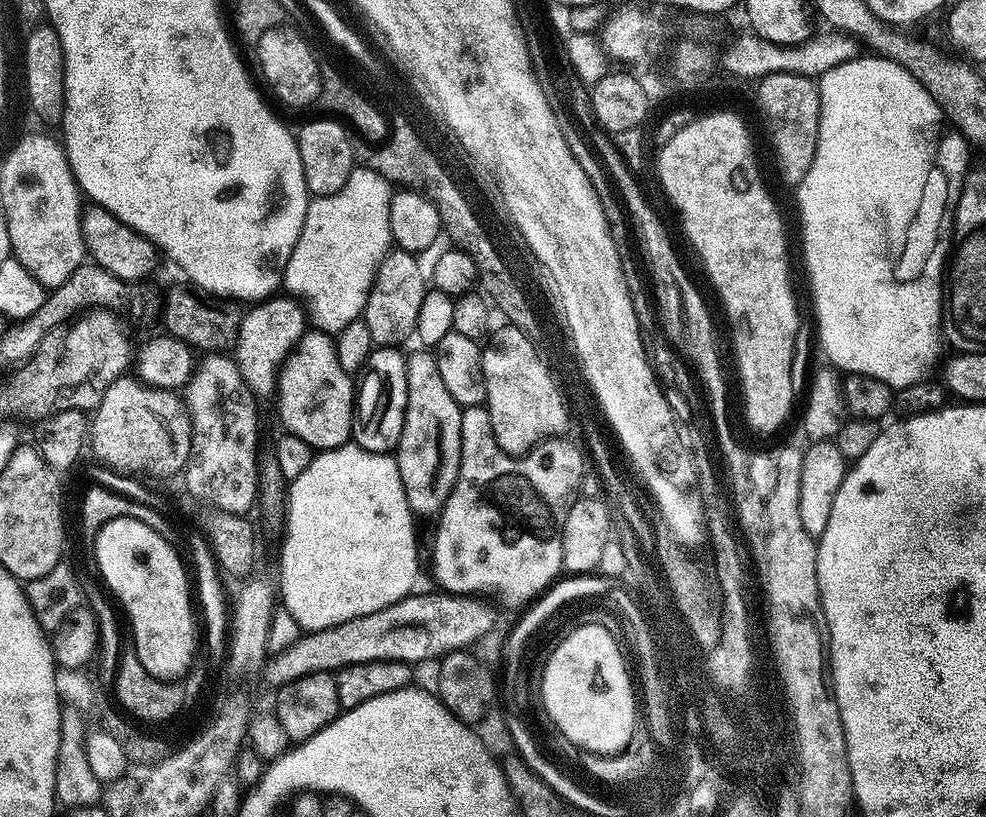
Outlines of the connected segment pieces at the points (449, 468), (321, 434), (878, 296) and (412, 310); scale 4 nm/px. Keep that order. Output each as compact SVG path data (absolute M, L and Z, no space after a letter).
M428 350L408 352L406 356L406 418L402 426L402 438L394 453L398 474L402 474L402 486L406 490L406 502L412 507L417 517L439 517L448 491L454 486L460 469L462 454L462 409L458 402L446 390L442 382L442 374L438 371L435 355Z
M319 330L305 331L296 347L289 352L280 367L280 375L276 378L274 401L280 411L280 420L287 431L294 433L302 442L306 442L314 450L340 448L352 440L352 417L356 402L357 389L353 377L338 363L335 339L329 333Z
M861 54L855 56L852 60L842 62L838 66L834 66L830 70L826 70L826 74L818 77L818 87L820 91L820 125L817 128L817 146L816 156L810 162L809 170L802 178L800 184L795 189L796 204L800 207L800 228L804 231L804 264L808 267L808 280L812 283L812 300L816 303L816 328L820 331L818 334L818 344L827 344L827 349L823 353L827 363L831 367L839 370L844 374L855 374L857 376L869 376L870 378L878 378L882 382L886 382L894 390L908 388L911 384L917 384L918 381L925 379L929 375L928 372L941 359L940 356L940 319L945 319L946 308L942 301L946 296L946 265L950 260L950 249L954 244L954 213L956 211L956 203L960 197L960 190L964 187L964 177L970 171L970 163L968 164L968 152L970 153L970 145L959 132L946 129L946 121L943 112L941 112L938 102L934 102L934 98L930 98L930 94L922 86L922 82L918 82L918 78L914 78L914 74L910 74L898 62L888 60L884 56L875 54Z
M395 249L389 251L375 274L370 294L367 296L362 319L369 327L375 347L399 347L415 333L419 307L428 291L428 278L413 253Z

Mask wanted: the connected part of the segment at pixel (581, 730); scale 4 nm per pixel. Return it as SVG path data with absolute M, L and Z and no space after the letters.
M579 625L576 630L569 634L568 638L563 638L562 641L558 642L557 648L553 650L553 652L550 652L548 660L545 662L544 675L540 682L539 692L542 708L546 715L556 723L557 730L559 730L577 749L582 748L581 750L585 753L596 753L598 757L607 757L621 753L627 747L630 742L630 736L634 733L635 726L635 701L633 695L628 693L628 687L633 684L634 676L628 673L628 668L630 668L629 661L624 660L618 642L610 631L598 625Z

